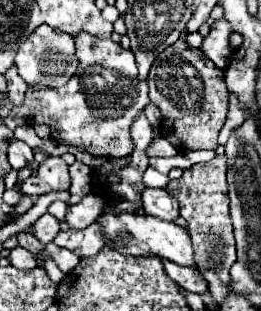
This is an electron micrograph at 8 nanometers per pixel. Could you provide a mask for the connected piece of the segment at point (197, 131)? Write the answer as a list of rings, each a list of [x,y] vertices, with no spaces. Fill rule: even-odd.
[[[187,32],[171,46],[173,52],[161,52],[151,66],[147,84],[149,98],[163,114],[163,136],[171,140],[179,152],[217,148],[217,136],[227,120],[229,92],[223,82],[221,68],[207,68],[207,58],[199,48],[187,44]]]

